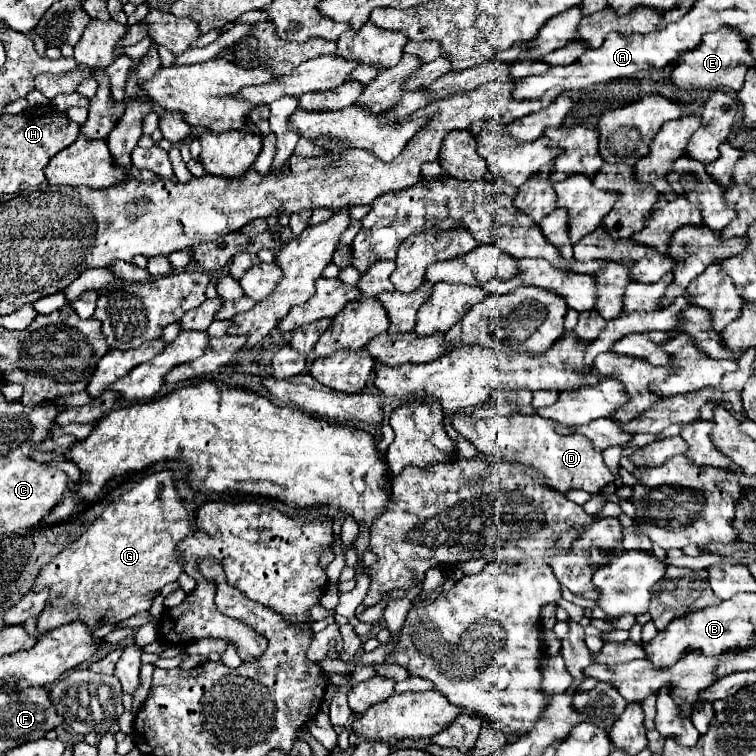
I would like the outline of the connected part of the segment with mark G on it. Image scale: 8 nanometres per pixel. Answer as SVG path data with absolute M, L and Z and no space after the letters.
M170 470L142 476L128 492L114 498L104 512L88 526L88 530L64 548L52 562L48 562L36 576L30 592L40 592L48 588L48 600L36 626L40 632L50 632L62 624L80 620L90 630L96 630L104 624L122 622L138 612L144 612L152 606L154 594L164 588L168 582L176 582L182 574L182 564L176 560L176 544L184 540L192 530L192 518L188 512L188 502L176 498L176 488Z

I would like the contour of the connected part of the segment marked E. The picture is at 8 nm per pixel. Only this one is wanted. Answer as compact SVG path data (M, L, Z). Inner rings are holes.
M722 26L718 32L710 32L704 36L702 44L692 50L692 52L684 52L676 62L674 68L670 72L670 82L674 82L680 90L684 92L692 92L692 90L722 90L722 92L738 92L742 88L742 68L750 68L752 64L752 56L748 52L748 42L730 26Z

